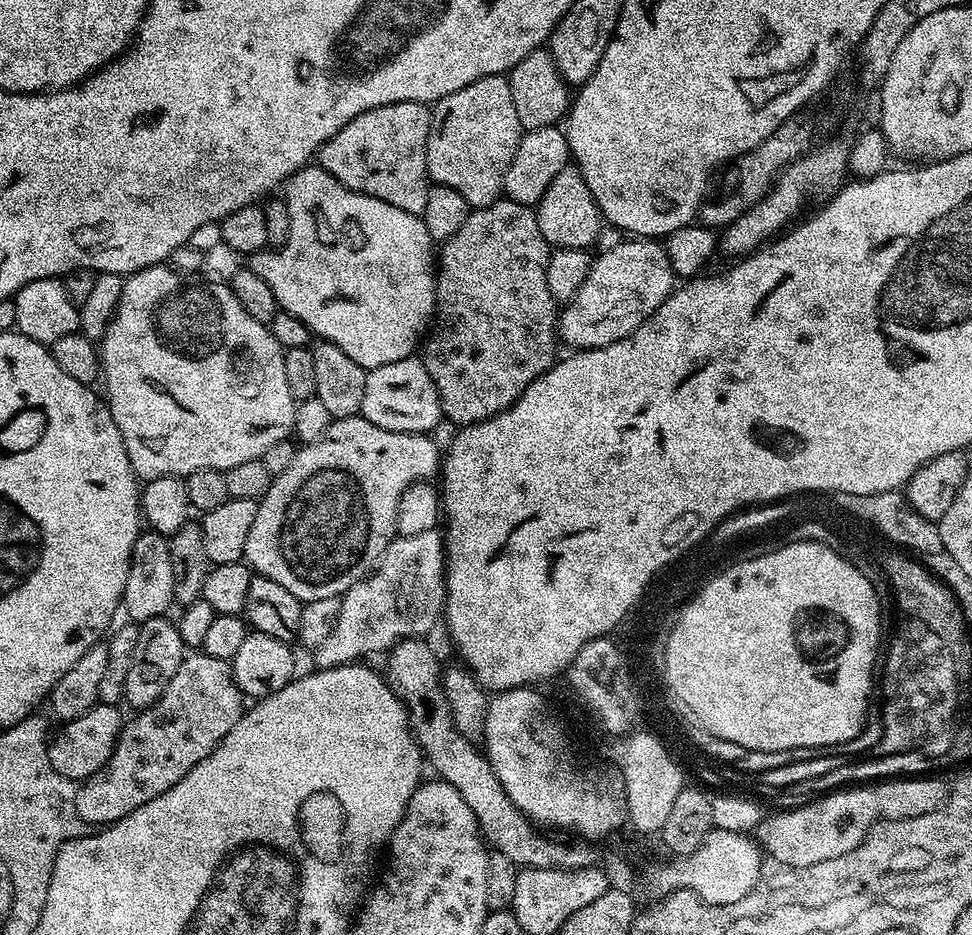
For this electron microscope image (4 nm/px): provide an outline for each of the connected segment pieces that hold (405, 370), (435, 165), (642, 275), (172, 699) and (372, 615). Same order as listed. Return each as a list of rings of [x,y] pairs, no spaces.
[[[409,358],[371,369],[366,378],[366,394],[362,394],[359,415],[374,422],[374,426],[382,426],[382,430],[431,433],[431,428],[441,423],[442,413],[440,396],[423,359]]]
[[[507,75],[487,76],[454,94],[446,94],[435,101],[431,109],[432,125],[426,142],[426,166],[428,175],[435,183],[445,184],[458,190],[466,198],[469,209],[485,208],[501,199],[504,175],[520,145],[522,129],[518,122],[518,110],[514,110],[514,98],[510,94]]]
[[[624,238],[621,244],[608,248],[599,257],[593,259],[590,270],[586,274],[586,282],[578,286],[578,294],[574,294],[572,300],[567,301],[558,312],[558,336],[561,341],[569,344],[569,349],[583,350],[586,348],[605,348],[622,338],[626,338],[662,302],[674,291],[674,273],[672,263],[668,257],[668,249],[656,238]]]
[[[203,654],[185,655],[184,661],[178,666],[178,674],[174,674],[174,678],[170,682],[170,686],[166,686],[162,698],[158,698],[158,702],[154,702],[149,708],[137,711],[135,715],[133,715],[136,717],[134,717],[133,720],[129,719],[127,723],[125,723],[124,727],[120,730],[120,737],[116,743],[116,749],[110,754],[110,758],[104,763],[102,770],[98,770],[94,775],[89,776],[87,780],[83,781],[83,783],[77,787],[76,809],[78,810],[78,818],[82,818],[84,823],[89,826],[107,826],[118,822],[122,818],[126,818],[126,814],[138,810],[138,806],[146,806],[146,802],[158,798],[158,794],[166,794],[166,790],[170,790],[170,786],[174,786],[174,782],[178,782],[183,778],[195,764],[202,762],[202,758],[206,758],[220,745],[222,738],[226,738],[226,734],[230,734],[230,730],[234,730],[234,726],[239,722],[245,711],[246,697],[234,682],[232,665],[229,661],[219,660],[213,656]]]
[[[439,527],[393,538],[375,568],[339,597],[336,621],[314,648],[317,669],[354,664],[371,652],[387,653],[402,640],[427,637],[444,614],[445,571],[444,538]]]

